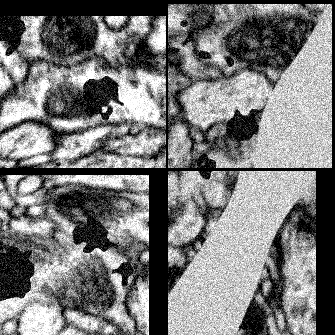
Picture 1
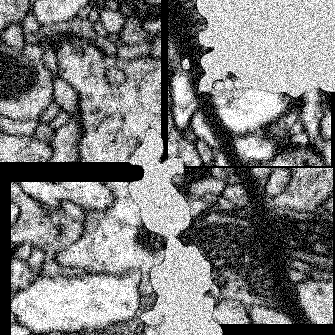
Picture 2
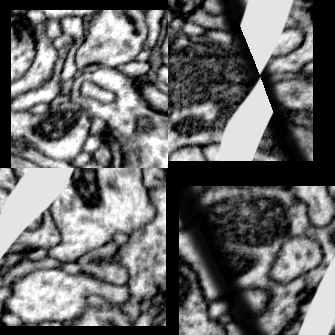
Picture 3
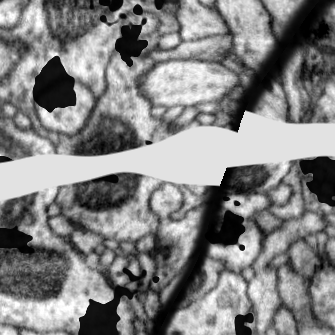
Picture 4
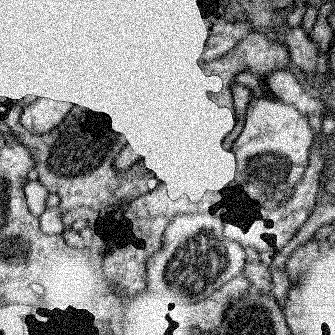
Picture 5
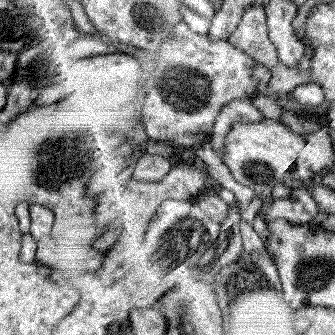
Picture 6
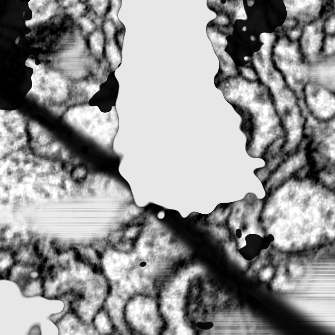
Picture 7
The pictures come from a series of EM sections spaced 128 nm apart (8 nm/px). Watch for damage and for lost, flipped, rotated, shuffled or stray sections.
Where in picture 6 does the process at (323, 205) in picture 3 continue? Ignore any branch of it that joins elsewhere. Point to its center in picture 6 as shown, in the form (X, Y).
(197, 76)

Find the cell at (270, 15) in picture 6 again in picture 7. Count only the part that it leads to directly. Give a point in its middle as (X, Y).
(311, 43)

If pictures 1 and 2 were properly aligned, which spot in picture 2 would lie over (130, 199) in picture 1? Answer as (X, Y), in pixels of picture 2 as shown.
(303, 212)

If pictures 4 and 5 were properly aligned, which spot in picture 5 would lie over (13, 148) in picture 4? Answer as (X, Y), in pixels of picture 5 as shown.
(1, 156)

